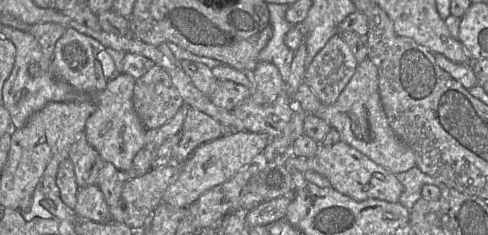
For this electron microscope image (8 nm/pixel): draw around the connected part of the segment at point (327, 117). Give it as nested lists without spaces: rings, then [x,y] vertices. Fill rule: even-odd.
[[[366,58],[360,62],[337,101],[314,113],[339,132],[340,140],[357,149],[391,173],[406,172],[416,166],[415,155],[394,133],[381,103],[377,67]]]

